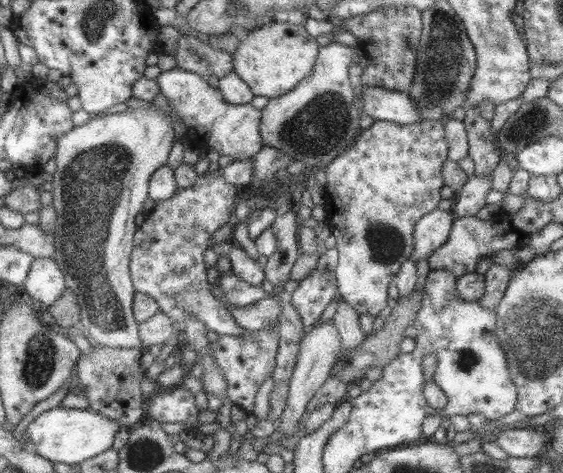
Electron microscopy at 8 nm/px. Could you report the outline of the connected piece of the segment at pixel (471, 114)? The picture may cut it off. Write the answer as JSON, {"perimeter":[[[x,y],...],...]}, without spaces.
{"perimeter":[[[481,101],[470,109],[464,109],[465,118],[462,120],[468,141],[468,157],[474,163],[474,175],[487,175],[495,169],[500,160],[500,150],[495,149],[495,136],[489,132],[495,103]]]}

